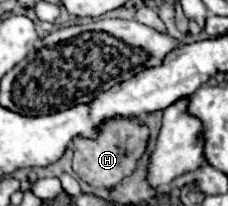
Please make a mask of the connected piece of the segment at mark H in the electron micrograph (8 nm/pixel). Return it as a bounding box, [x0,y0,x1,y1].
[72,117,150,189]

